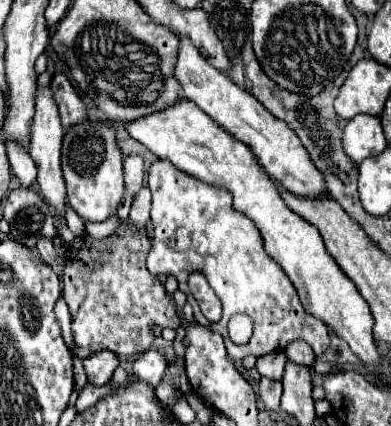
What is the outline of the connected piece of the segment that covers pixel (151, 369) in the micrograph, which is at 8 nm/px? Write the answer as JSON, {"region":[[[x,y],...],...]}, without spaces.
{"region":[[[155,349],[145,351],[135,363],[133,363],[133,375],[145,383],[149,383],[151,387],[157,387],[163,371],[167,369],[167,361],[165,357],[161,357]]]}

